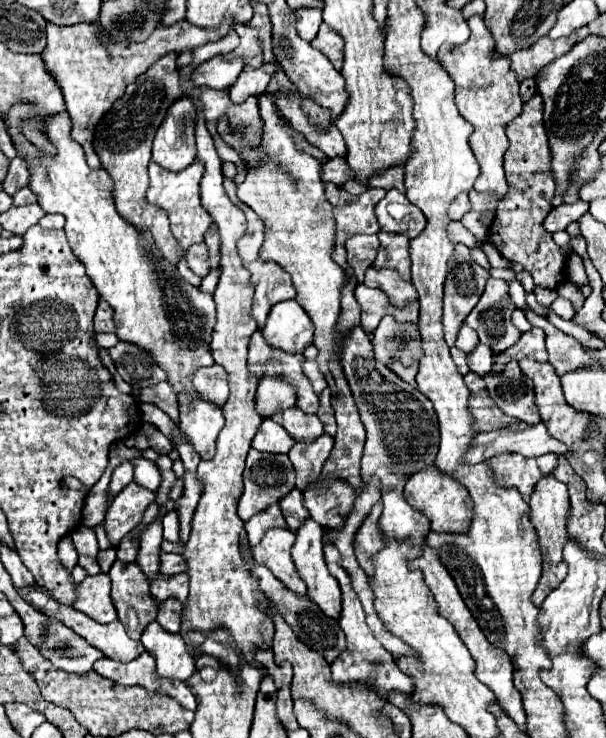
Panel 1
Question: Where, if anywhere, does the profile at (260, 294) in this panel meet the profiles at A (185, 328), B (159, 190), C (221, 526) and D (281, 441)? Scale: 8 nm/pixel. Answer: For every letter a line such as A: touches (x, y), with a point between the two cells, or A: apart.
A: apart
B: apart
C: touches (252, 296)
D: apart

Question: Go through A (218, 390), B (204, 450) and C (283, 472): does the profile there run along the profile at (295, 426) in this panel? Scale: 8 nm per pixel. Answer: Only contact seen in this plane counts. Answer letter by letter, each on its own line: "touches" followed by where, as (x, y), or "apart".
A: apart
B: apart
C: apart

